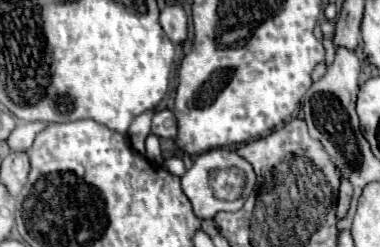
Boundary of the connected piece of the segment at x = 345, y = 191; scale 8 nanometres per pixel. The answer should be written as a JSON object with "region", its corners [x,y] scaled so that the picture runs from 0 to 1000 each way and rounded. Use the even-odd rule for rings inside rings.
{"region":[[[895,721],[895,777],[889,777],[889,850],[884,874],[905,883],[916,834],[921,834],[921,802],[926,802],[926,745],[911,721]]]}

